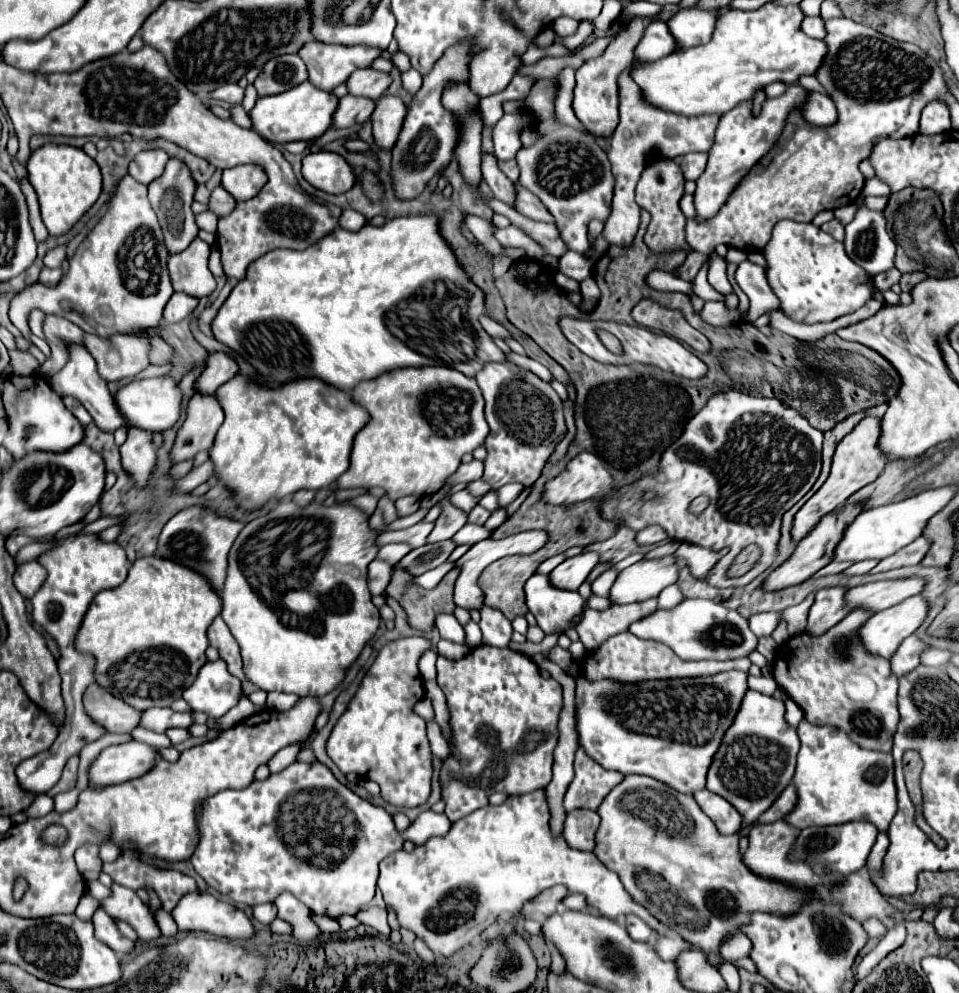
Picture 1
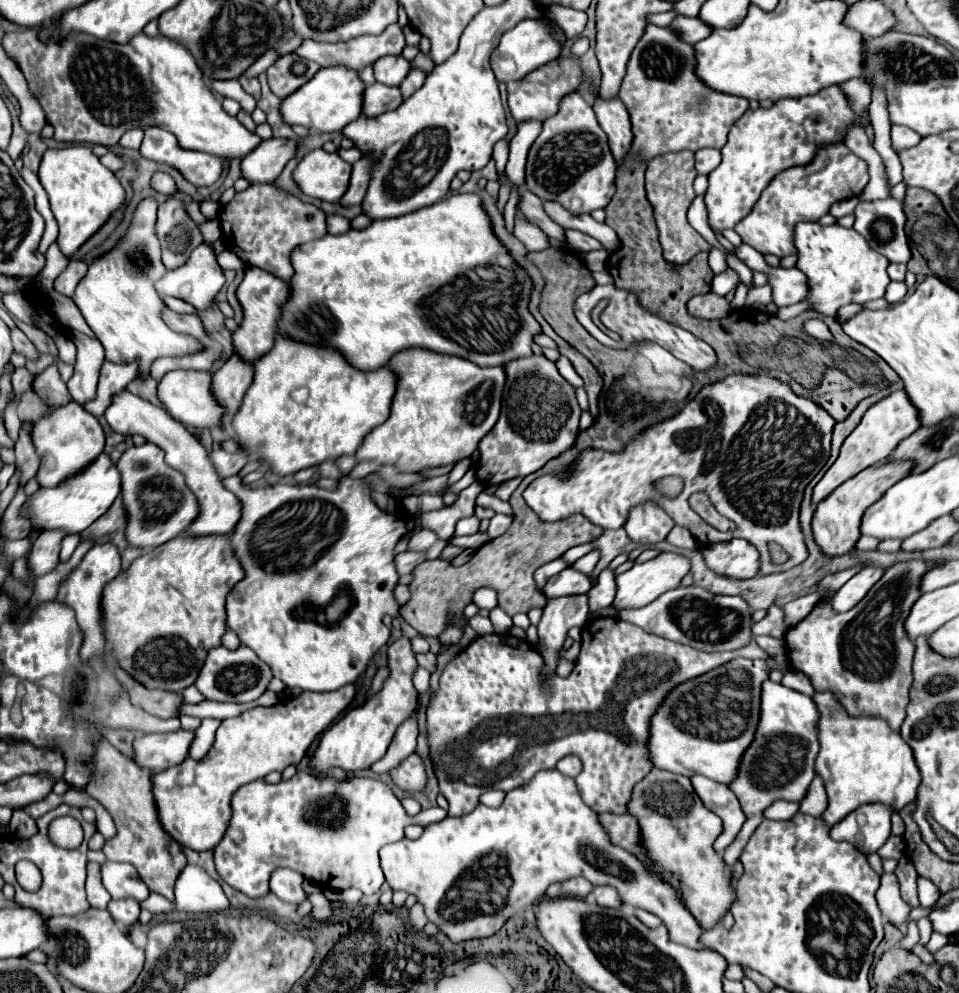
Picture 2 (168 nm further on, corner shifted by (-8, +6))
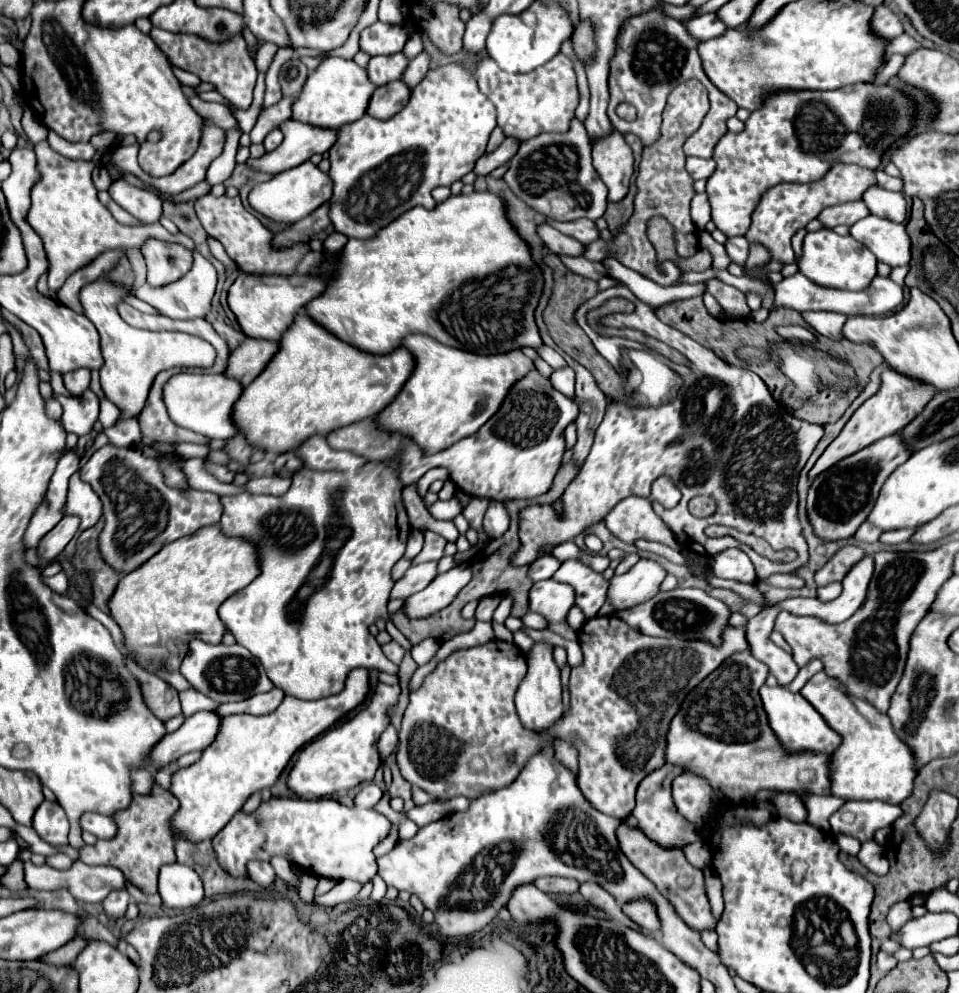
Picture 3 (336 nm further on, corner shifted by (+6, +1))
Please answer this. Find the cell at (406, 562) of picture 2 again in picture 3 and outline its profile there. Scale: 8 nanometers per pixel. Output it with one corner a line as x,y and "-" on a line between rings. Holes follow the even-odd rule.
426,531
424,533
424,547
422,551
412,559
412,565
420,565
420,563
426,563
426,561
438,561
442,557
442,551
444,551
444,545
446,545
446,539
432,533
432,531

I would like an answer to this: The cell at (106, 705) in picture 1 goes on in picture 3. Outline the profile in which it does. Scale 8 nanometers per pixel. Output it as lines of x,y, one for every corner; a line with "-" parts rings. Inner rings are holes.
126,659
126,667
132,669
130,673
138,679
140,689
142,689
142,697
146,707
160,719
160,721
168,721
176,715
180,715
180,701
178,701
178,691
168,685
166,681
162,681
158,675
152,675
144,669
140,669
136,663

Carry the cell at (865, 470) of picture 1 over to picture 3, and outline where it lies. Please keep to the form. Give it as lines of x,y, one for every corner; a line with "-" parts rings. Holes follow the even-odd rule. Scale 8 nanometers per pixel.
886,369
882,373
880,391
874,397
870,397
868,401
864,401
860,409
856,409
852,419
844,425
842,433
820,455
820,459
816,461
816,465
810,471
808,479
814,481
820,473
828,471
830,467
840,463
842,459
850,457
852,453
858,453
864,447
868,447
868,445
872,445
884,437
900,433
912,421
912,417
916,417
924,409
924,405
930,399
932,399
932,389
924,389
924,385
916,385
916,381
904,381
904,377
896,377
896,373
892,373
892,369

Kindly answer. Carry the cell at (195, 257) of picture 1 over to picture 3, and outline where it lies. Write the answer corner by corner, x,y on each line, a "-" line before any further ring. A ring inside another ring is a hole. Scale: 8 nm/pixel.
194,251
192,267
184,277
180,277
178,281
174,281
170,285
162,285
162,287
152,287
152,285
144,283
134,291
134,295
138,299
150,303
152,307
156,307
166,317
196,319
196,317
206,317
210,313
210,301
214,297
214,291
216,291
216,269
200,253

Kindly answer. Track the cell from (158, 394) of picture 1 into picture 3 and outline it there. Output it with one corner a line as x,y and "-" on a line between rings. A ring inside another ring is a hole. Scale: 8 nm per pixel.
178,373
164,385
164,405
170,419
178,427
186,427
194,433
200,433
208,439
230,439
238,431
232,423
232,405
240,397
242,387
238,381
224,375
196,375
196,373

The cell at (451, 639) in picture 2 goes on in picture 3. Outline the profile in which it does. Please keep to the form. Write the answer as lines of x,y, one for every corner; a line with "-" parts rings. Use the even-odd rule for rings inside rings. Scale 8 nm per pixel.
426,638
415,645
410,653
414,661
420,666
426,664
436,654
440,644
434,638

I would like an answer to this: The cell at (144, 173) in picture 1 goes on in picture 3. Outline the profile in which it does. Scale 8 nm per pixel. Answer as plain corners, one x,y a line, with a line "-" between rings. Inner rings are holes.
114,181
108,193
120,207
124,207
144,223
156,223
162,215
162,199
152,191
132,187
124,181

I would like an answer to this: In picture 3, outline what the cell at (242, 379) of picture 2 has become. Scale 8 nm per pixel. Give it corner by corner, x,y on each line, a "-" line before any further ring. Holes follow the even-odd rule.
244,339
244,343
230,353
224,375
236,379
242,387
246,387
252,379
256,379
256,375
260,375
260,371
266,367
268,359
276,353
276,349
278,343

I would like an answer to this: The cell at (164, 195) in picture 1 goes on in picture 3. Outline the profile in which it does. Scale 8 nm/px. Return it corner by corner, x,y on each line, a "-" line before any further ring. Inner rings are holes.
154,237
142,243
140,253
148,267
148,283
154,287
180,279
192,265
192,251
184,245
158,241

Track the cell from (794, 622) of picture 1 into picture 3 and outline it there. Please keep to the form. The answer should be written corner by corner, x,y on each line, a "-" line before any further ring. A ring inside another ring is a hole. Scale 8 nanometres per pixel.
846,545
842,547
816,575
814,581
816,585
828,585
834,581
842,581
844,575
864,557
864,551
856,545

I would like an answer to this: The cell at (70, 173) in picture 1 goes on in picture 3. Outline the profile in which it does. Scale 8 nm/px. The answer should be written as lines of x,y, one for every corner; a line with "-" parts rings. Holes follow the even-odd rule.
46,141
38,143
34,147
36,159
38,159
38,173
40,179
32,189
32,207
28,213
28,223
32,229
40,235
50,269
48,269
48,287
50,291
60,289
64,283
64,277
72,273
72,269
78,269
80,265
86,265
100,253
108,249
120,249
120,247
140,247
146,237
156,237
162,241
174,241
182,243
190,251
194,251
194,241
186,237
184,233
170,235
160,223
144,225
144,227
126,227
120,225
110,211
98,201
98,191
92,183
92,161
72,161
62,157
60,153
52,151

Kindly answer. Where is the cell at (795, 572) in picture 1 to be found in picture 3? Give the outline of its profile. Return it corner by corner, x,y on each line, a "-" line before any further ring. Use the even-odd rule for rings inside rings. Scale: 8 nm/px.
886,437
884,441
878,441
876,445
870,445
868,449
862,449
860,453
854,453
852,457
840,461
840,465
834,465
828,469
828,473
822,473
816,477
816,481
810,485
808,491
808,521
814,529
814,533
822,541
838,541
838,539
850,539
856,529
866,521
868,513
872,511
872,505
876,503
876,497
880,493
880,487
888,479
888,475
900,467
908,459
908,451
904,449
902,437

